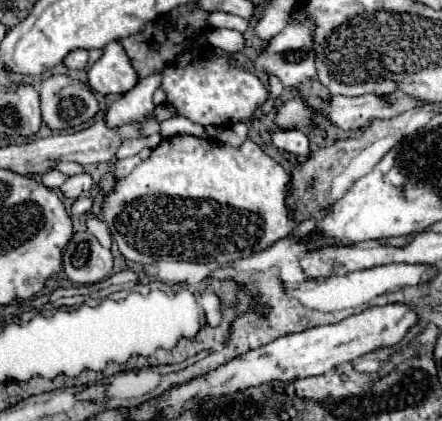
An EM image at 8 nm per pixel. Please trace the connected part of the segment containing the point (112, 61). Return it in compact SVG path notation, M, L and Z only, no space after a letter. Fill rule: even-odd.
M118 41L104 47L104 55L88 69L90 87L102 95L128 93L138 83L138 71Z

